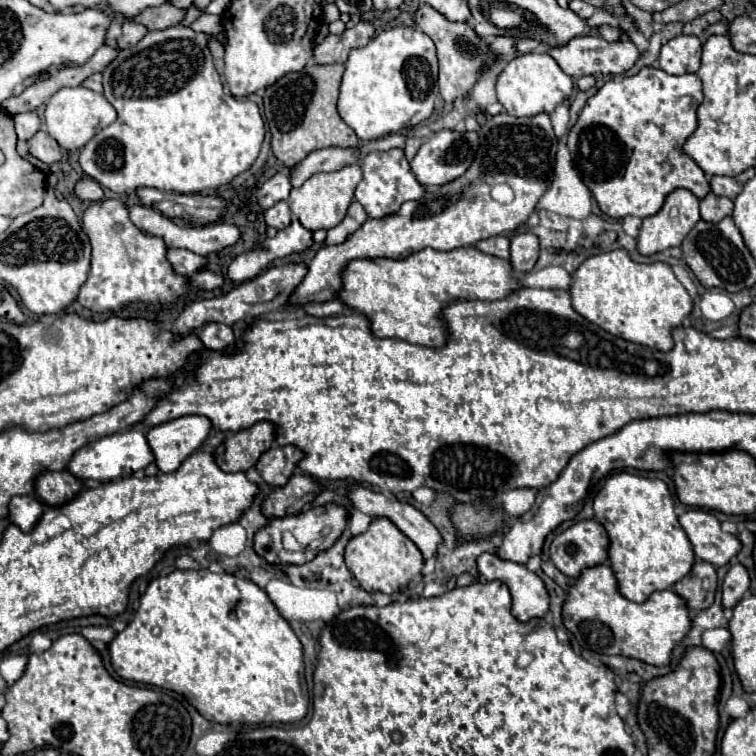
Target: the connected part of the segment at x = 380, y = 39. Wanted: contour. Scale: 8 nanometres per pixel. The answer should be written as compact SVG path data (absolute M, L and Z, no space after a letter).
M411 26L385 30L377 34L367 46L357 48L349 54L349 60L345 62L345 74L339 94L339 116L347 126L355 130L355 134L361 140L377 140L387 134L413 128L433 114L435 98L439 96L437 70L439 66L435 56L435 44L425 32Z

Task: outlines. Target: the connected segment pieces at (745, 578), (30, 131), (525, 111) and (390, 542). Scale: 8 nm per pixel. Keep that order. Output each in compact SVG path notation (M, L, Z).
M733 564L723 580L723 606L733 608L749 590L749 572L743 564Z
M25 112L25 114L15 114L15 130L19 140L29 140L37 130L41 128L41 120L37 112Z
M525 54L509 60L497 78L497 98L511 116L551 114L573 94L573 78L567 76L549 54Z
M375 518L365 534L351 538L351 542L347 544L345 564L363 590L395 594L423 570L425 558L421 550L391 520Z

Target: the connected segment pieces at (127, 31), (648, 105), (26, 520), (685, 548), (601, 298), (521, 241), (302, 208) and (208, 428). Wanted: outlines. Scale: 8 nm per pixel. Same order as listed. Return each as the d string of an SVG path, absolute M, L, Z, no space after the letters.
M125 22L121 28L123 28L123 34L121 34L121 38L117 40L117 46L119 46L119 48L135 46L135 44L147 34L147 28L141 26L141 24L137 24L137 22Z
M643 68L635 76L615 78L605 82L599 92L587 100L575 126L569 130L567 148L573 158L573 168L579 178L593 192L603 214L611 218L637 216L647 218L661 210L667 194L677 188L693 192L699 200L709 194L709 182L705 172L685 154L683 144L697 128L697 108L703 102L701 80L697 74L673 76L661 68Z
M15 496L9 504L11 522L17 524L23 532L33 530L43 514L43 504L33 496Z
M627 472L613 474L605 482L601 492L595 496L593 510L595 510L595 518L605 526L607 536L611 540L609 562L619 580L619 590L625 598L629 598L633 602L645 602L653 592L673 588L675 582L679 582L681 578L685 578L691 572L693 562L695 562L693 546L691 546L683 526L679 524L679 518L677 518L675 506L673 506L673 494L663 480L657 480L657 478L651 480L651 478L635 476L635 474L627 474Z
M611 250L587 258L579 270L573 272L569 294L573 298L573 308L583 318L589 318L589 322L627 342L643 344L661 352L673 348L671 330L681 326L693 308L689 292L675 278L669 264L639 264L633 262L625 250Z
M531 232L511 236L511 264L515 272L531 272L539 258L539 238Z
M359 164L343 166L341 170L335 170L335 172L315 174L303 186L291 190L291 194L287 198L289 208L307 230L311 230L311 232L329 230L329 228L337 226L341 222L341 218L345 218L347 208L349 208L349 204L353 200L353 192L355 192L357 184L361 182L361 178L363 178L363 174L361 174Z
M181 416L153 426L147 432L149 446L161 472L173 472L191 456L213 432L211 420L205 416Z

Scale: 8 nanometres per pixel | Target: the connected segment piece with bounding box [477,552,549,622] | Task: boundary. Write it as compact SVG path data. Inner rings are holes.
M483 552L477 558L477 570L485 580L501 580L513 596L513 616L527 622L535 616L545 616L549 610L549 594L543 580L525 566L501 560L497 554Z

